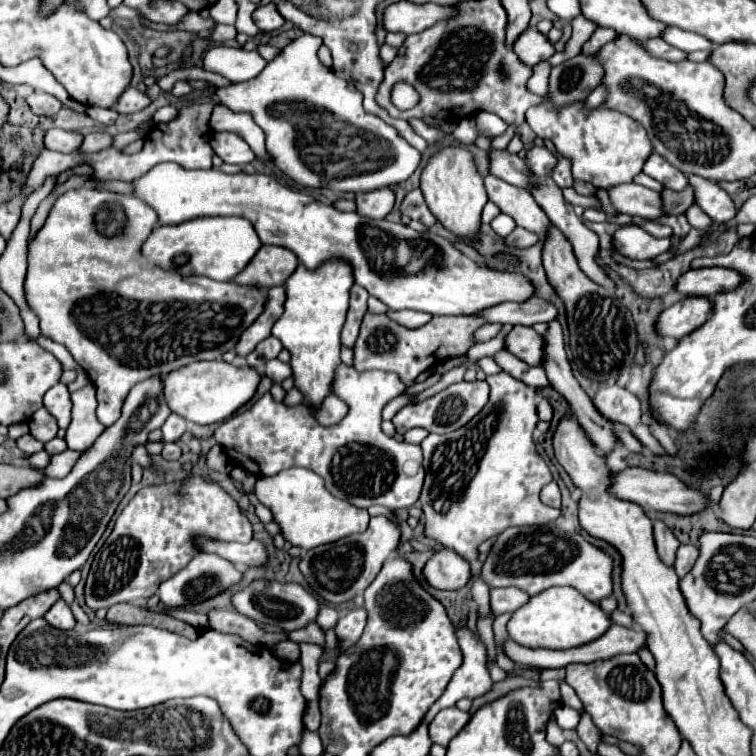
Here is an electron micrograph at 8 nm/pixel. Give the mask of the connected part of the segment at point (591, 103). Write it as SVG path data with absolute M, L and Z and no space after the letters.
M600 85L586 98L585 107L587 107L587 109L598 107L605 101L606 97L607 91L604 86Z

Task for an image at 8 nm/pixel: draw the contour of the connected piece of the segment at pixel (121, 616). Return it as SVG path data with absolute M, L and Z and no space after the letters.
M119 603L115 607L109 607L107 619L117 623L117 625L141 625L141 623L143 625L153 625L153 627L175 631L175 633L185 635L189 639L195 639L195 635L199 635L199 631L185 621L149 611L147 607L137 607L137 605L131 605L131 603Z

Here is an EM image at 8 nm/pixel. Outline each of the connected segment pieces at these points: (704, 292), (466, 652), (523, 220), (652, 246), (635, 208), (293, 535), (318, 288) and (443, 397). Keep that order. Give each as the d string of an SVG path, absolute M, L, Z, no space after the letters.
M705 267L705 269L691 269L687 275L681 275L677 283L677 291L681 295L695 295L695 297L713 297L717 293L731 291L743 283L743 275L735 269L725 267Z
M467 623L455 625L455 637L463 651L463 665L459 667L459 673L453 675L443 697L427 711L427 715L422 720L424 723L429 724L441 709L455 705L459 699L473 700L485 695L493 685L486 667L487 649L485 643L481 641L481 637L477 633L473 633L467 627Z
M487 175L485 191L489 195L489 201L493 201L501 213L511 215L519 227L525 227L541 237L545 235L545 229L551 225L551 221L527 189L509 185L495 175Z
M625 225L619 227L613 233L613 247L619 251L623 257L629 259L651 259L657 257L659 253L665 253L671 245L671 239L657 239L645 233L637 225Z
M629 183L623 187L609 189L613 205L627 215L641 215L645 219L661 219L665 217L665 207L661 199L661 191L651 191L647 187Z
M285 469L273 477L261 477L255 483L255 493L259 501L273 513L273 519L277 521L285 541L305 551L353 533L361 533L369 525L369 513L365 509L333 497L325 489L325 481L307 469Z
M329 259L317 269L299 265L285 281L287 301L285 313L275 321L273 335L291 353L291 369L295 387L303 393L303 405L315 411L325 397L333 395L335 369L341 363L341 327L349 307L349 289L353 285L353 269L345 259Z
M461 381L461 383L453 383L447 389L443 389L441 393L421 399L417 403L409 403L405 405L395 417L393 417L393 425L397 429L397 433L405 433L413 427L423 427L429 433L451 433L459 427L463 427L465 423L469 423L469 419L473 419L487 403L489 399L489 385L485 381Z

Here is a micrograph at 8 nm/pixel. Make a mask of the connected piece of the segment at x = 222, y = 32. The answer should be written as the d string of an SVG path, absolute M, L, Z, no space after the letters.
M217 25L211 33L209 33L209 41L211 43L225 43L225 41L233 41L237 35L235 27L233 25Z

